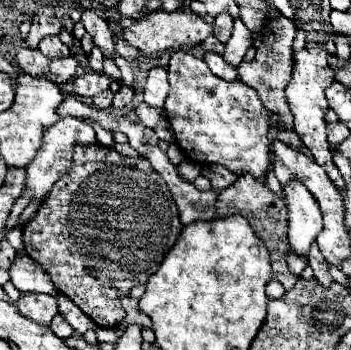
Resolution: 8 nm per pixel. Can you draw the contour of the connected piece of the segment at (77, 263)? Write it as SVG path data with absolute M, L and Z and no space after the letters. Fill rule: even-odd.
M80 145L74 149L68 173L54 183L36 217L24 225L24 249L44 267L58 291L70 297L98 327L116 327L126 317L120 299L128 295L136 281L146 283L158 271L180 231L182 223L172 193L144 157L132 159L102 145Z

